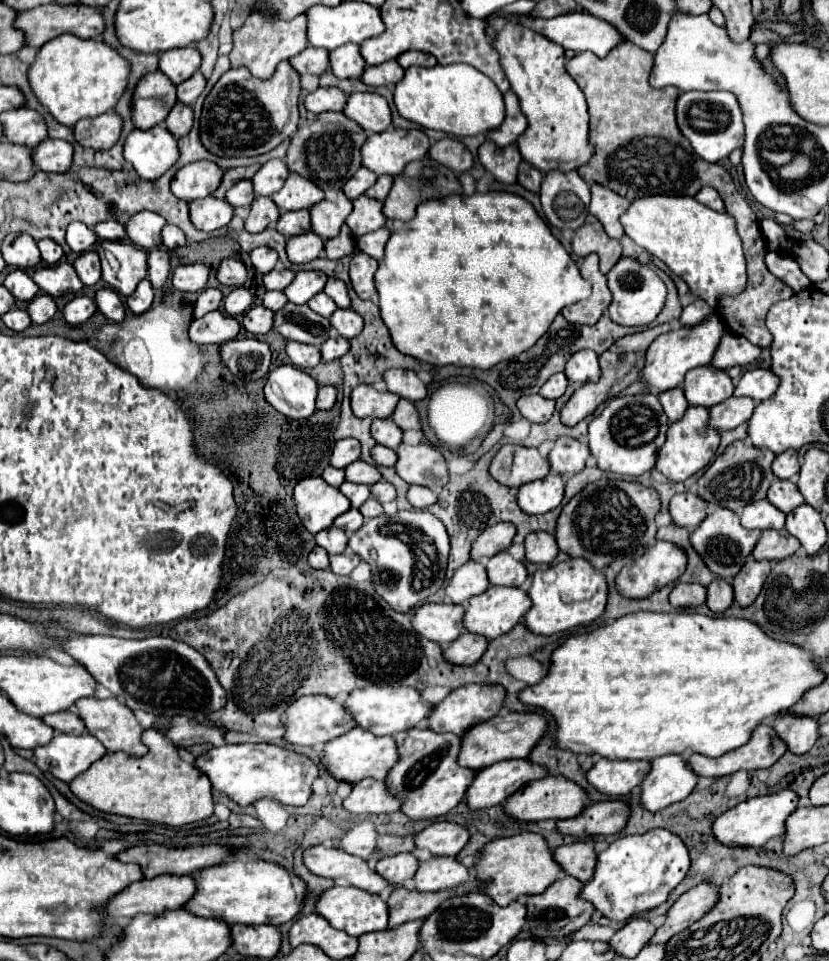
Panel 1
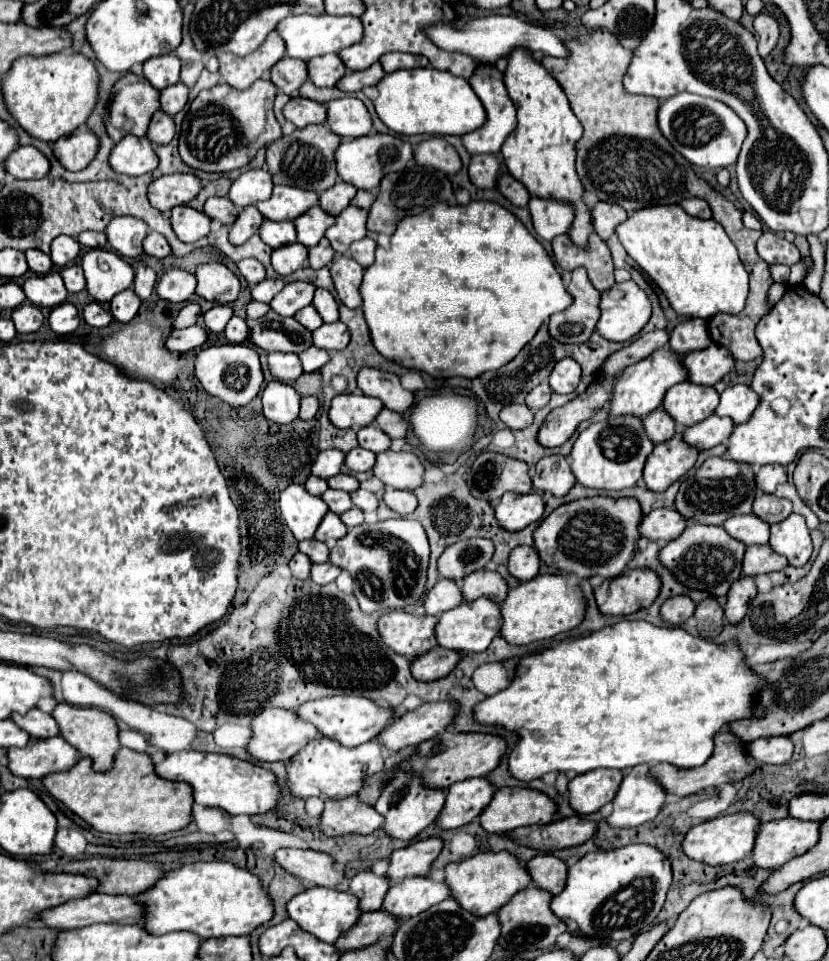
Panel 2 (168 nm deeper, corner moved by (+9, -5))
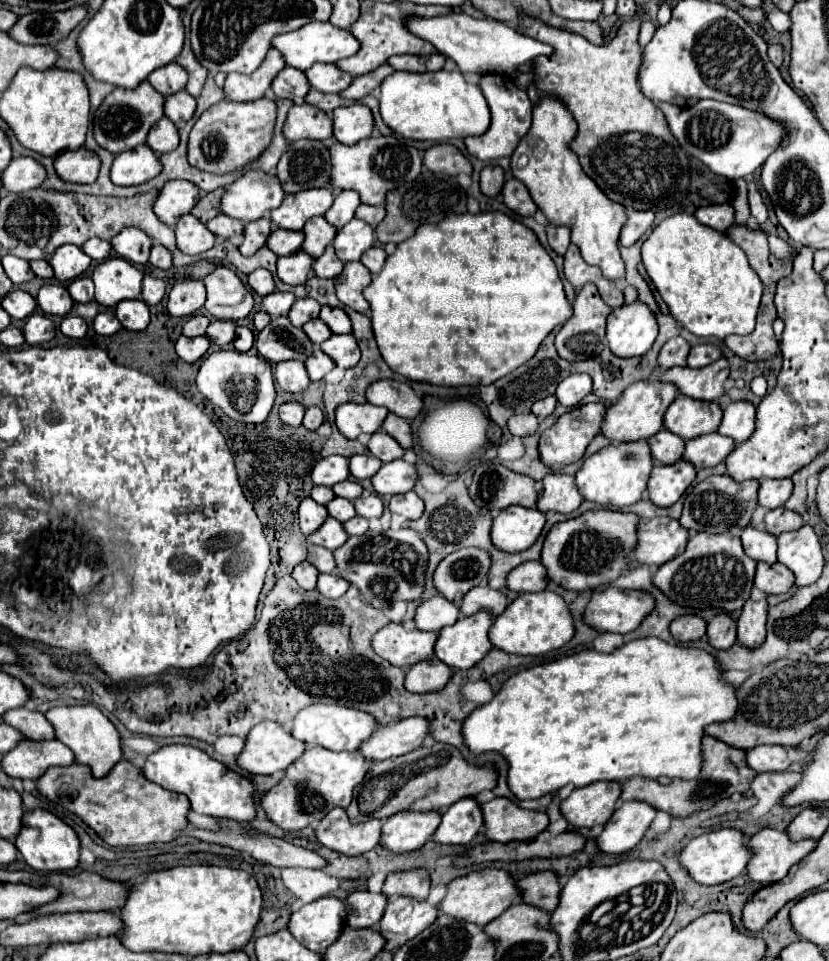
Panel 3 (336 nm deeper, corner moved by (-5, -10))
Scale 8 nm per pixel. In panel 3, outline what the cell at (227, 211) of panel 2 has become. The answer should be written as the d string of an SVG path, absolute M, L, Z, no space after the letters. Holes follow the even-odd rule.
M218 214L218 218L212 218L210 222L206 222L206 226L210 232L214 232L216 236L222 236L222 238L234 238L244 232L244 224L240 220L234 220L234 218L222 216L222 214Z

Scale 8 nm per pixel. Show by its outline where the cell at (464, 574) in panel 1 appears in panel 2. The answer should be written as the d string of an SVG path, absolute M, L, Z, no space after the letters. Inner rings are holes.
M440 579L424 597L424 611L426 615L442 615L444 611L454 609L458 603L462 603L464 597L460 595L460 587L448 579Z

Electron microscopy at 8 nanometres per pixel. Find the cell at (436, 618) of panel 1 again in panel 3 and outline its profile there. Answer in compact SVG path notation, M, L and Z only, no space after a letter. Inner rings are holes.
M386 624L374 636L374 650L390 664L410 668L416 662L430 660L434 656L436 632L422 632L418 628L406 630L402 624Z

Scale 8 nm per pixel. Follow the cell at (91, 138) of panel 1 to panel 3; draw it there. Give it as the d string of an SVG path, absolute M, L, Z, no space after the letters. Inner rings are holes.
M80 148L78 152L62 152L56 156L56 172L66 182L92 184L98 178L100 164L96 152Z

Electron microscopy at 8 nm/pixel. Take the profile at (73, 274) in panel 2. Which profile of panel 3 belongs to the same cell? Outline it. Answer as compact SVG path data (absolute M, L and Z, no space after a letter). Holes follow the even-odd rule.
M80 276L68 284L68 292L76 302L90 302L94 298L94 284L88 276Z

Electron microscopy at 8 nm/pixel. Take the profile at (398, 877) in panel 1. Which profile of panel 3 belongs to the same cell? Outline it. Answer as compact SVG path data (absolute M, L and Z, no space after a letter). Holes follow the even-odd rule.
M358 890L346 898L346 904L350 908L350 918L346 920L346 926L350 928L372 928L382 918L382 912L388 904L386 894Z

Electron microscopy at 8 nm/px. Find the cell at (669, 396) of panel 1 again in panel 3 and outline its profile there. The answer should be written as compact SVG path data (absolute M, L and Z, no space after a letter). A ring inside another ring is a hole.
M664 428L654 434L648 440L650 448L652 448L652 456L656 462L662 464L672 464L676 460L682 458L682 448L684 448L684 440L680 436L674 436L672 432L666 432Z

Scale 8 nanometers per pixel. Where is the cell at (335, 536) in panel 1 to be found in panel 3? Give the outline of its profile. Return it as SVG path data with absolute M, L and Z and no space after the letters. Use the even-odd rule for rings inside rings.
M308 546L308 562L314 564L320 572L334 572L336 570L332 550L322 548L322 546Z

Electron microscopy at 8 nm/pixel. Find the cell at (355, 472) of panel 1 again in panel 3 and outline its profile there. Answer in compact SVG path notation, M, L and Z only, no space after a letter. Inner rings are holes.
M354 480L338 482L338 484L334 484L334 486L332 486L332 490L334 490L334 494L336 494L336 496L346 498L346 500L356 500L356 498L358 498L358 496L362 496L362 492L364 492L364 488L362 488L358 482L354 482Z

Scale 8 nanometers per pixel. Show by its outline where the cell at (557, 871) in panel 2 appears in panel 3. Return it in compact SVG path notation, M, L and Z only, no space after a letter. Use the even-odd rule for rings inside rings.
M542 870L542 872L530 874L522 878L518 886L524 892L524 902L544 908L548 912L552 912L554 906L558 906L558 894L562 892L562 884L554 870Z

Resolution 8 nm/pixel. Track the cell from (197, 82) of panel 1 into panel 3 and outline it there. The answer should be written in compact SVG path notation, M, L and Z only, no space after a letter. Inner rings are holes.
M180 90L180 92L172 94L172 96L168 96L166 104L164 104L164 114L178 128L182 128L194 116L194 110L196 110L196 98L190 96L186 90Z

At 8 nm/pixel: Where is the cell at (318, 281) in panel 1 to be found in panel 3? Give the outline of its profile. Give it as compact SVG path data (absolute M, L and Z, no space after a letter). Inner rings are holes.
M302 298L302 300L296 300L288 312L288 318L294 326L304 326L308 320L316 318L318 312L320 312L320 304L316 300L310 300L310 298Z

